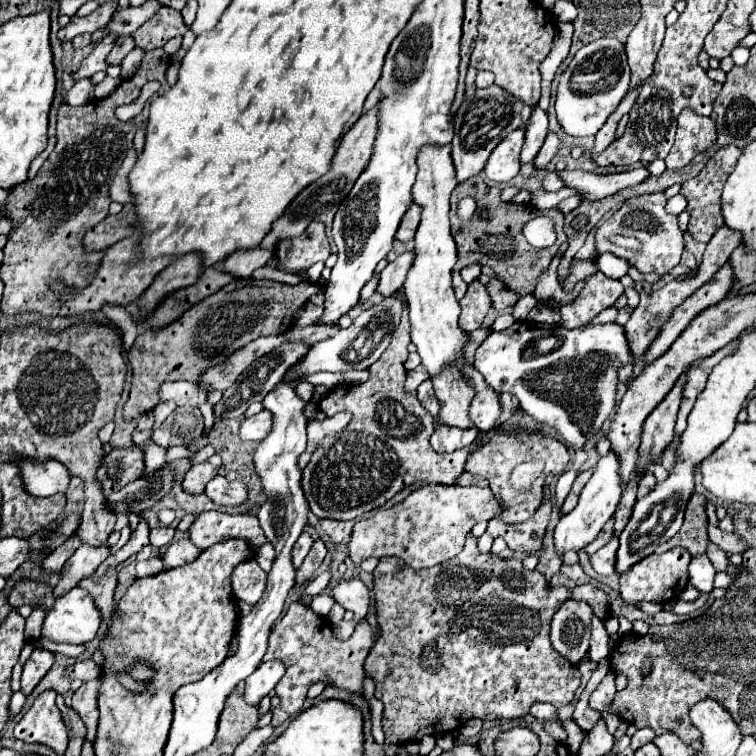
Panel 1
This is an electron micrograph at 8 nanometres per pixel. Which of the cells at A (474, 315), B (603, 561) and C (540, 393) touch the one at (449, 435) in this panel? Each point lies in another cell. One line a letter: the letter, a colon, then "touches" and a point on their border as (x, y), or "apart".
A: apart
B: apart
C: apart

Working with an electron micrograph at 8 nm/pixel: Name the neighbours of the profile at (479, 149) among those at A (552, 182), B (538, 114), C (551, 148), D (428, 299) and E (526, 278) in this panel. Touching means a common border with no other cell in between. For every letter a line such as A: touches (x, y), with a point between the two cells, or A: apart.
A: apart
B: touches (527, 118)
C: apart
D: touches (453, 164)
E: touches (468, 179)

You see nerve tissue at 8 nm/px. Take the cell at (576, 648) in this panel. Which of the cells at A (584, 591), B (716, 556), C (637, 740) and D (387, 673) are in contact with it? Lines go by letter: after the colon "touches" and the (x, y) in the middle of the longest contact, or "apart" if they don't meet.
A: touches (584, 602)
B: apart
C: apart
D: touches (550, 639)

